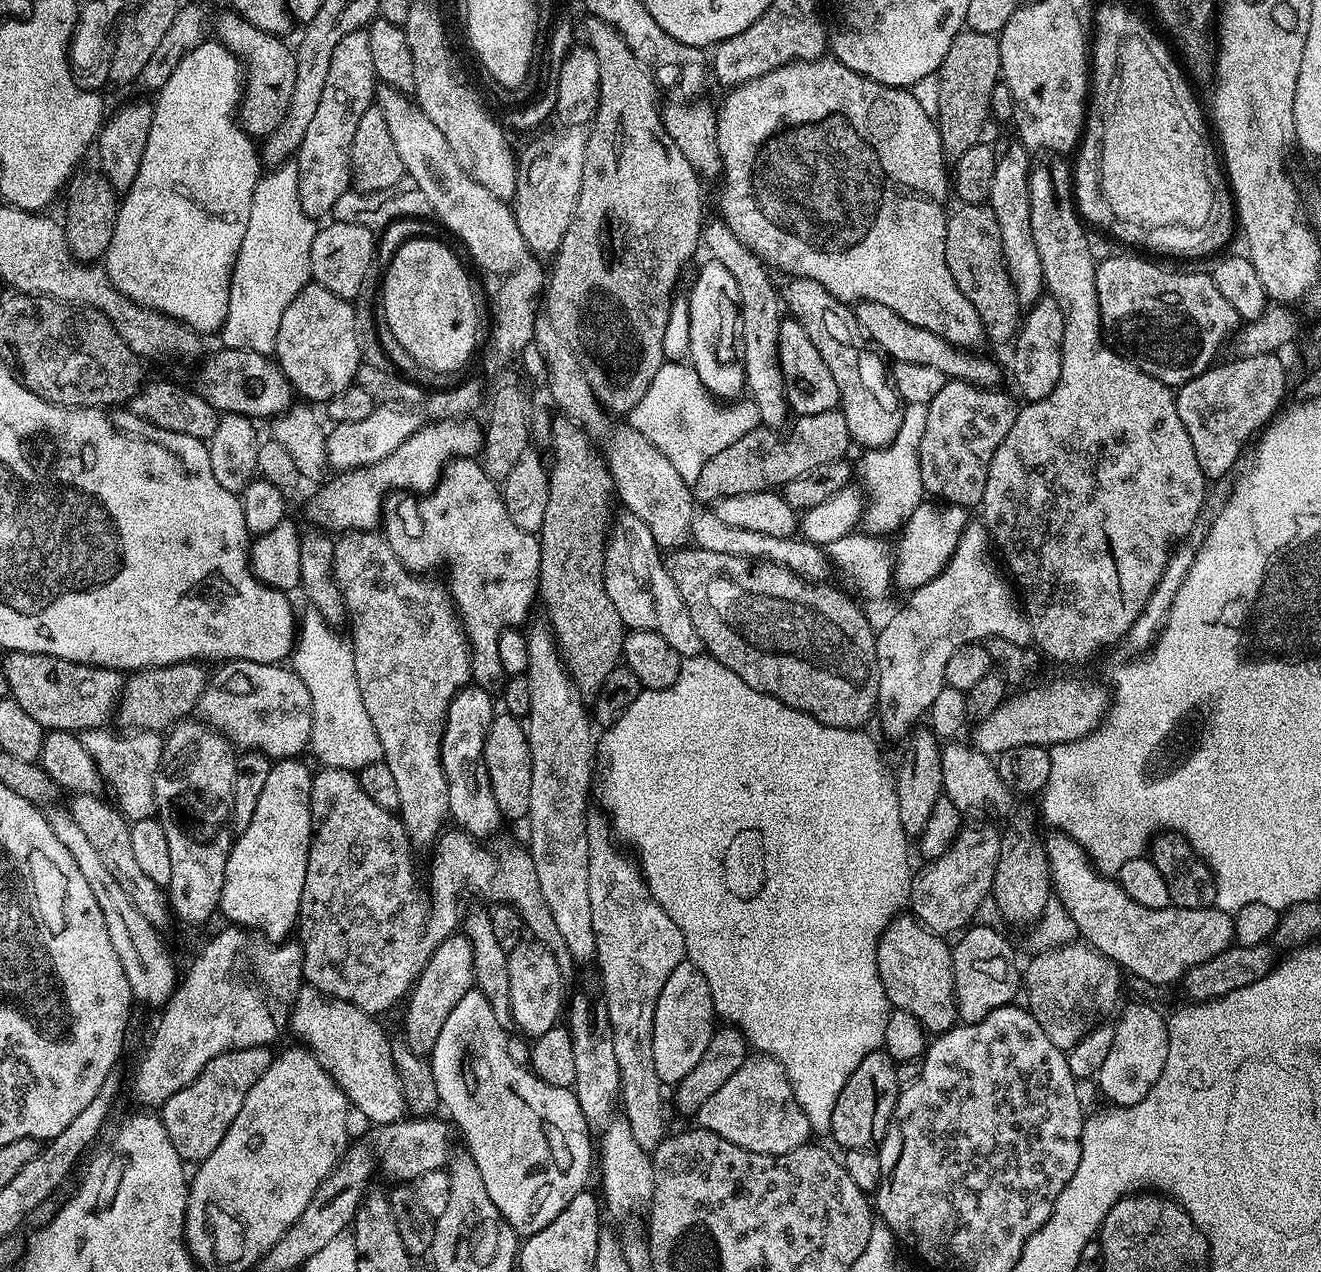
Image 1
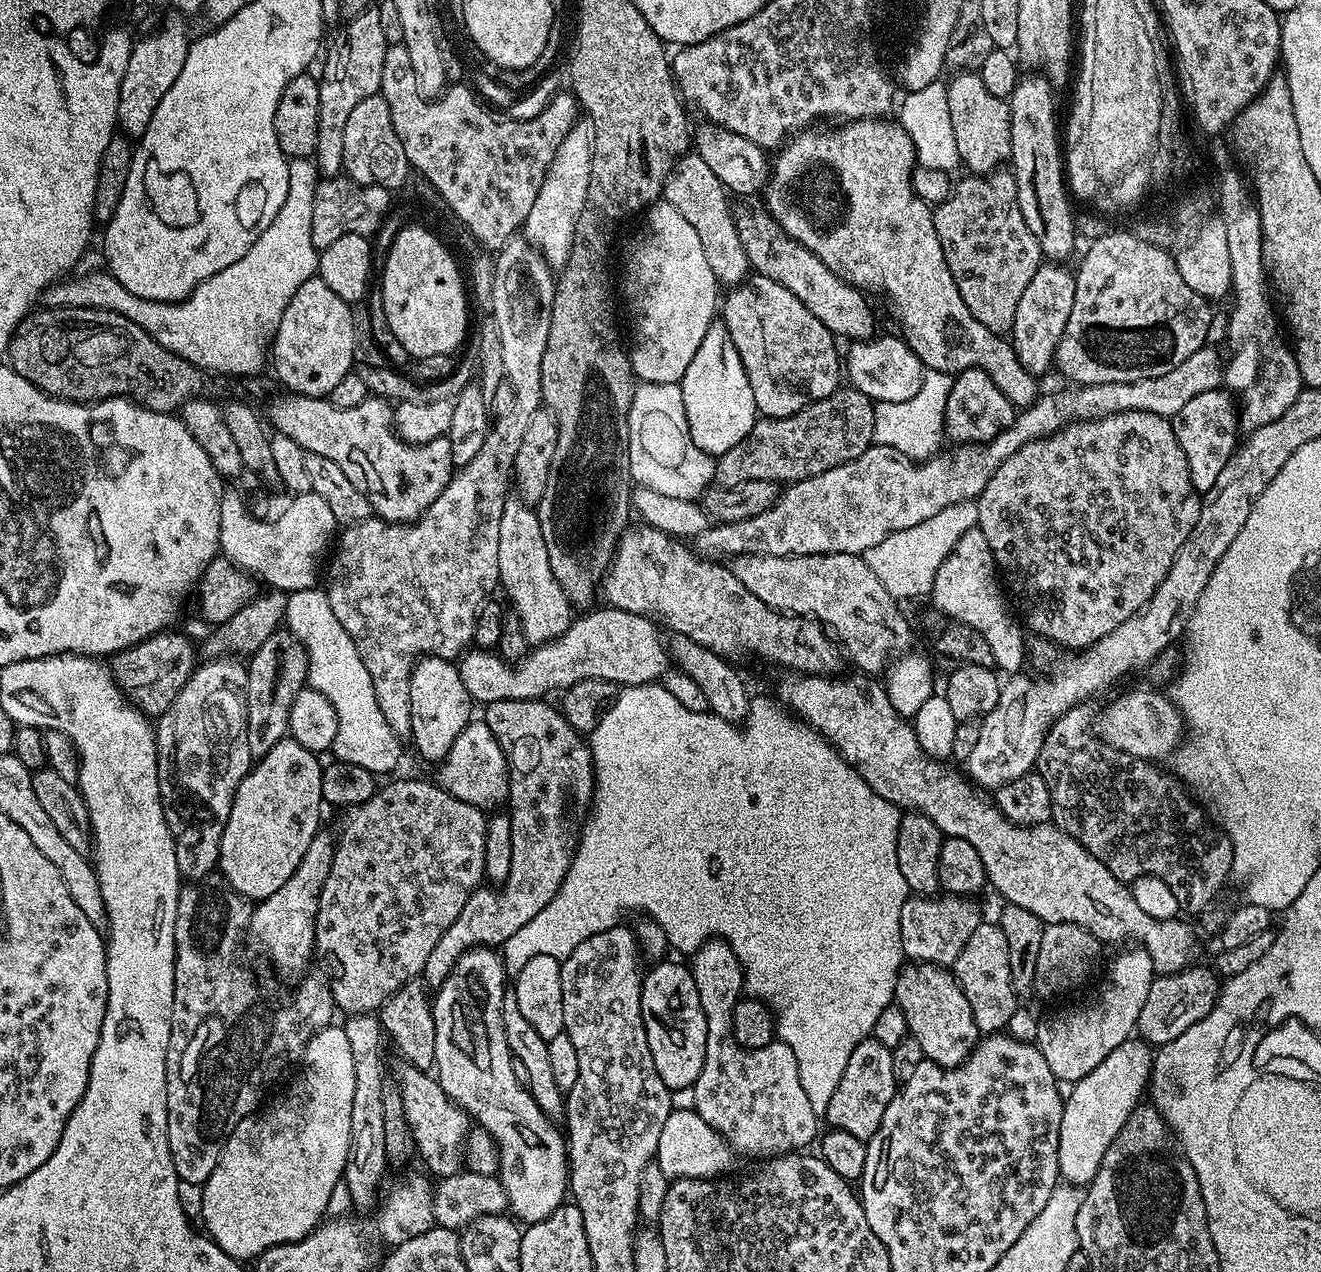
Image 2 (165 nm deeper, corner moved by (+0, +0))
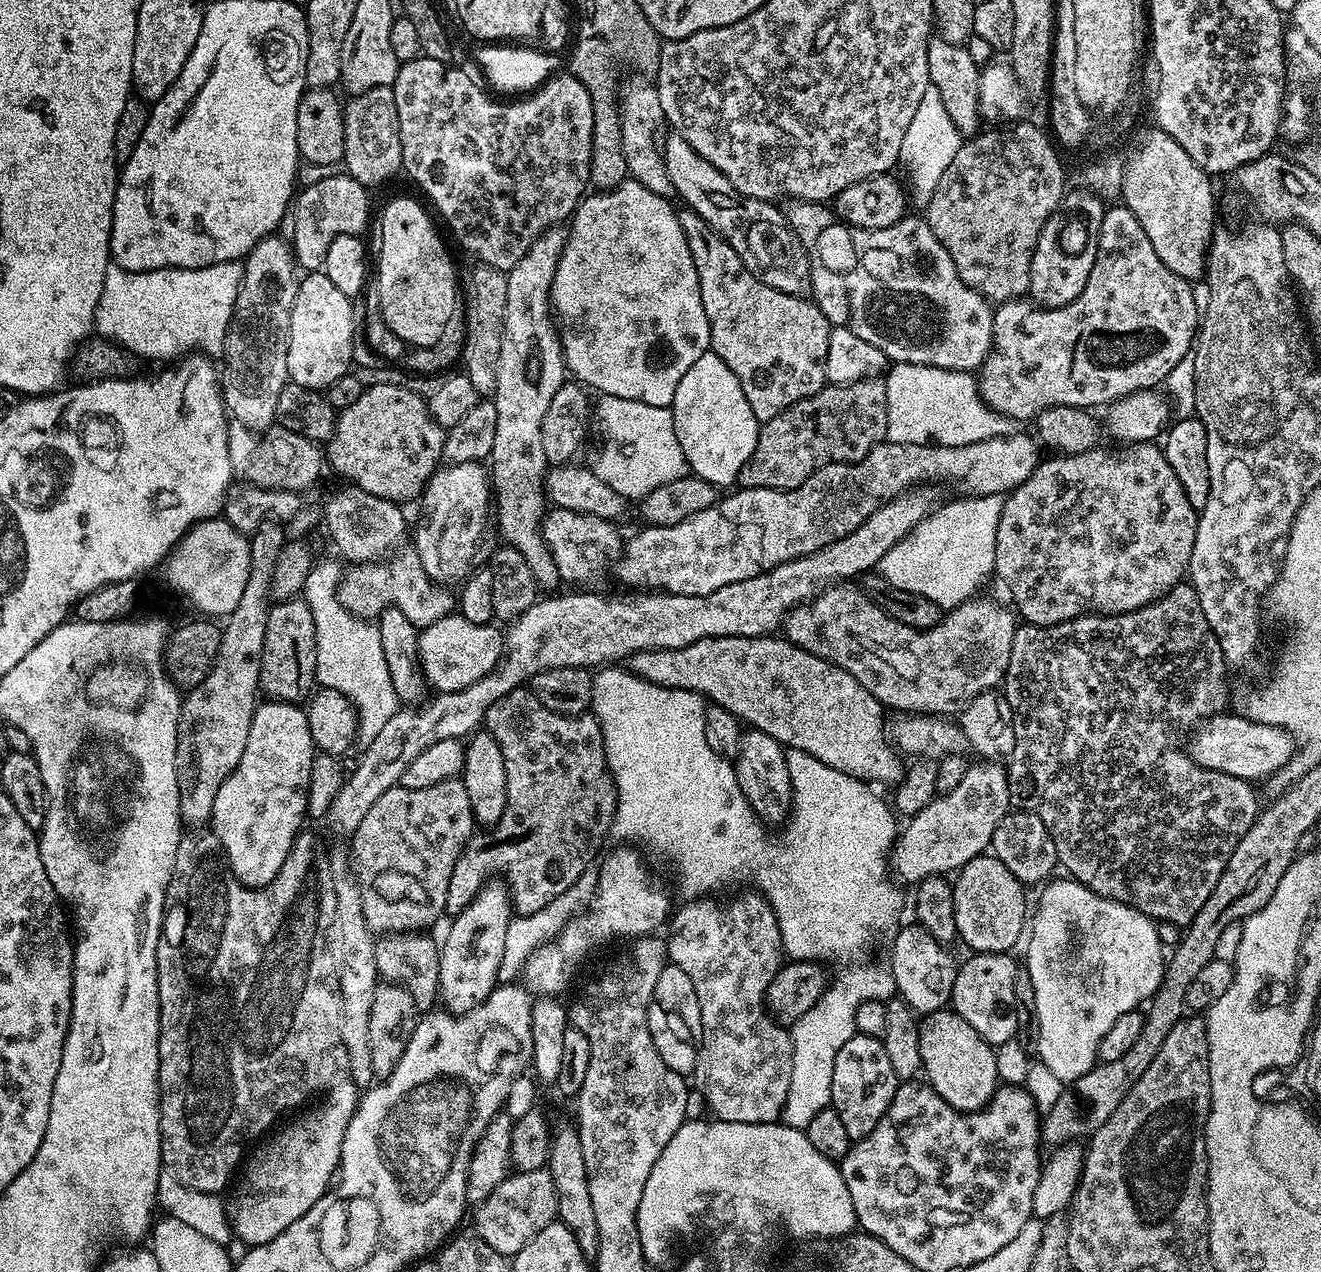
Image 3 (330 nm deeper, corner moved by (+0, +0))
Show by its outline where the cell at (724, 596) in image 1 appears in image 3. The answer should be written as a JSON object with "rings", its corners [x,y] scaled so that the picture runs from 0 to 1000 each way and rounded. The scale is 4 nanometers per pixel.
{"rings":[[[419,399],[417,402],[413,405],[410,413],[412,425],[415,428],[416,436],[419,439],[419,445],[422,445],[422,451],[425,457],[430,461],[442,461],[444,456],[448,456],[457,446],[466,441],[471,433],[471,424],[466,419],[467,413],[462,409],[456,407],[450,407],[449,406],[441,406],[435,401],[428,401],[428,399]]]}

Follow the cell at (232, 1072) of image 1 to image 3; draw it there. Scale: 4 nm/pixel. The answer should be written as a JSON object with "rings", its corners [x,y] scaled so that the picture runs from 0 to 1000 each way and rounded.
{"rings":[[[160,653],[152,653],[152,657],[140,656],[133,669],[127,702],[124,704],[124,727],[118,748],[121,785],[121,911],[126,921],[148,937],[169,938],[169,934],[172,935],[176,930],[189,900],[196,897],[210,883],[208,881],[214,874],[224,870],[226,872],[237,864],[235,862],[238,858],[242,860],[251,855],[261,845],[265,836],[257,812],[259,778],[257,753],[253,744],[253,690],[250,687],[247,666],[238,655],[233,653],[228,653],[224,658],[220,671],[217,671],[217,678],[213,678],[213,684],[210,684],[210,687],[201,698],[188,698],[176,687],[170,673],[168,662]]]}

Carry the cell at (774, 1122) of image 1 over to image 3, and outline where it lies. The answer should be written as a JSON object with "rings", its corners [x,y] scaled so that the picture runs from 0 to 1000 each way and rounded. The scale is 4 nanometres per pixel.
{"rings":[[[563,700],[561,704],[557,704],[555,708],[542,708],[545,706],[524,706],[518,711],[511,715],[510,719],[508,721],[507,726],[505,727],[504,744],[506,746],[506,755],[510,759],[513,759],[513,763],[516,763],[519,766],[519,769],[522,769],[522,772],[525,775],[525,781],[528,783],[528,794],[530,795],[530,803],[531,803],[531,813],[530,814],[530,820],[527,825],[527,842],[525,848],[527,848],[527,855],[533,861],[533,865],[536,867],[536,871],[540,878],[550,882],[565,882],[565,884],[586,884],[588,883],[593,877],[593,867],[595,866],[595,860],[598,857],[598,847],[600,847],[600,816],[597,809],[593,805],[590,805],[581,795],[578,783],[581,781],[583,772],[586,769],[586,766],[592,759],[592,746],[590,744],[590,729],[587,724],[581,708],[576,704],[572,700]]]}

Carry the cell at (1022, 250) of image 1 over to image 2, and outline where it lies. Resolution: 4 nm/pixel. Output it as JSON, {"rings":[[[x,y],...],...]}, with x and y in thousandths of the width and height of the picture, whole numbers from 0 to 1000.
{"rings":[[[727,55],[723,59],[724,61],[721,63],[718,62],[717,64],[718,73],[716,74],[716,80],[719,83],[719,99],[722,99],[722,112],[725,115],[727,129],[729,131],[733,131],[732,134],[736,137],[747,137],[755,134],[759,130],[757,128],[759,126],[761,128],[766,122],[766,116],[765,115],[766,100],[765,99],[763,79],[759,76],[752,76],[752,74],[749,74],[746,68],[744,68],[741,56]]]}

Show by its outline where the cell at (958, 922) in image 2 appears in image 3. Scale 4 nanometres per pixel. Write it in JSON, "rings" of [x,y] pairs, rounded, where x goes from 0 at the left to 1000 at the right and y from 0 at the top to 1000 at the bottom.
{"rings":[[[690,725],[688,730],[683,730],[674,737],[676,739],[674,763],[681,785],[686,787],[687,792],[694,797],[717,793],[721,785],[725,755],[718,749],[718,746],[715,743],[711,742],[701,730],[697,730],[696,726]]]}

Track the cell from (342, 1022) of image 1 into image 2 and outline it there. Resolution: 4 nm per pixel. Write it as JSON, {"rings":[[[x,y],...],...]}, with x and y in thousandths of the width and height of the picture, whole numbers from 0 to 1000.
{"rings":[[[307,836],[302,839],[301,858],[313,895],[316,910],[319,910],[328,925],[330,924],[330,926],[336,927],[343,925],[350,917],[350,899],[357,885],[357,880],[338,861],[332,849],[326,844]]]}

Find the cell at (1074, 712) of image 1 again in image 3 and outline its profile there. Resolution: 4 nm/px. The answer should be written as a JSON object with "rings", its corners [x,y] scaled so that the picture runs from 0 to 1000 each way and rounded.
{"rings":[[[944,562],[916,563],[902,576],[898,590],[908,604],[922,605],[934,612],[945,615],[959,614],[972,604],[980,594],[980,583],[974,574],[964,572],[961,569],[952,569],[945,566]]]}

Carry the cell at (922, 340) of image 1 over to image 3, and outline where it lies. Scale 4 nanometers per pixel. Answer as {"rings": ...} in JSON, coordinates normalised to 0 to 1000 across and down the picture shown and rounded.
{"rings":[[[506,105],[501,110],[504,137],[507,137],[509,152],[519,157],[550,191],[562,203],[562,206],[580,225],[599,233],[609,233],[615,225],[613,202],[603,183],[594,175],[593,167],[587,160],[572,157],[557,151],[556,146],[534,124],[531,124],[519,112],[519,108]]]}

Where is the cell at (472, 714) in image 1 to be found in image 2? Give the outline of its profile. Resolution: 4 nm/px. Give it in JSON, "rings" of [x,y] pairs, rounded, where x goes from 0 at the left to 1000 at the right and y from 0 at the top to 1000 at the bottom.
{"rings":[[[322,516],[316,519],[310,530],[310,583],[321,597],[332,599],[344,586],[344,580],[358,565],[359,551],[353,539],[350,539],[347,524],[343,520],[331,516]]]}

